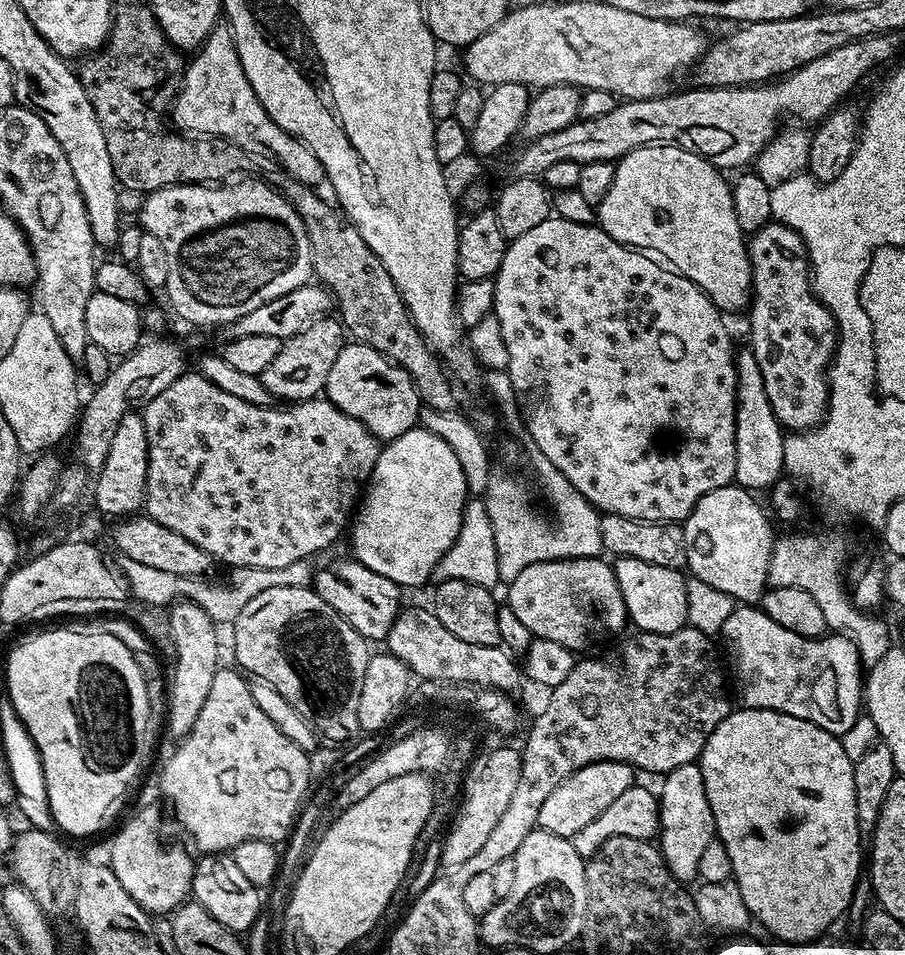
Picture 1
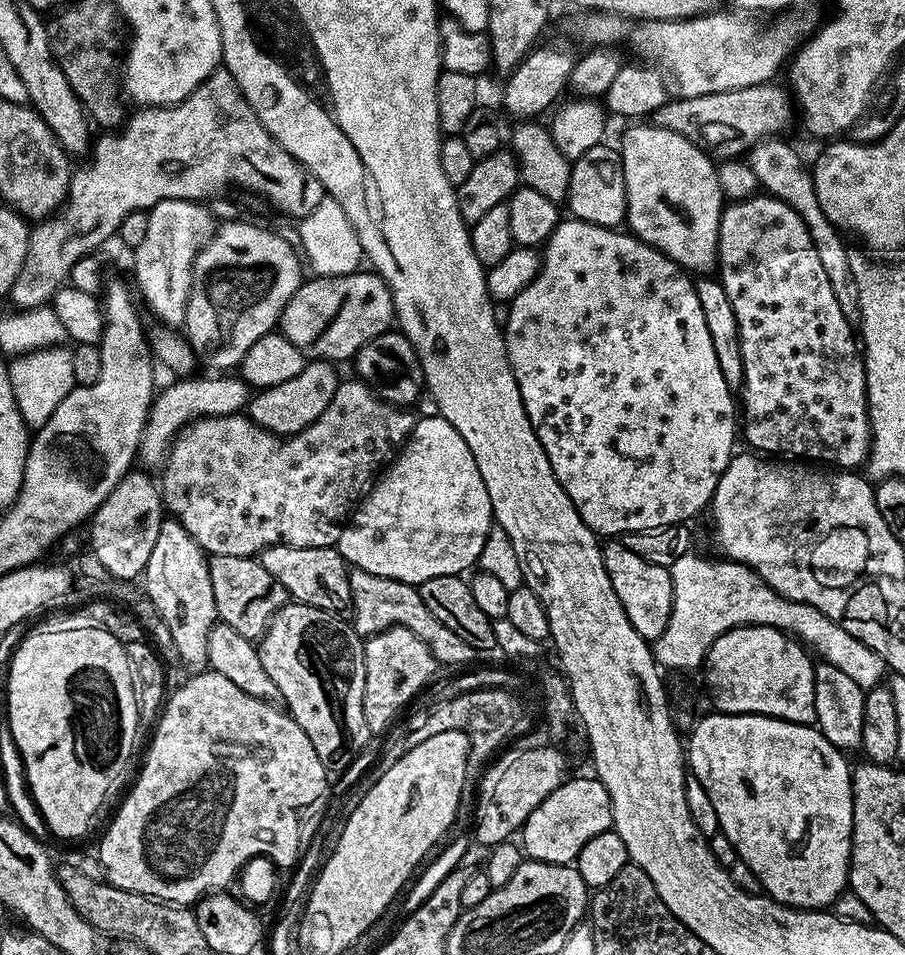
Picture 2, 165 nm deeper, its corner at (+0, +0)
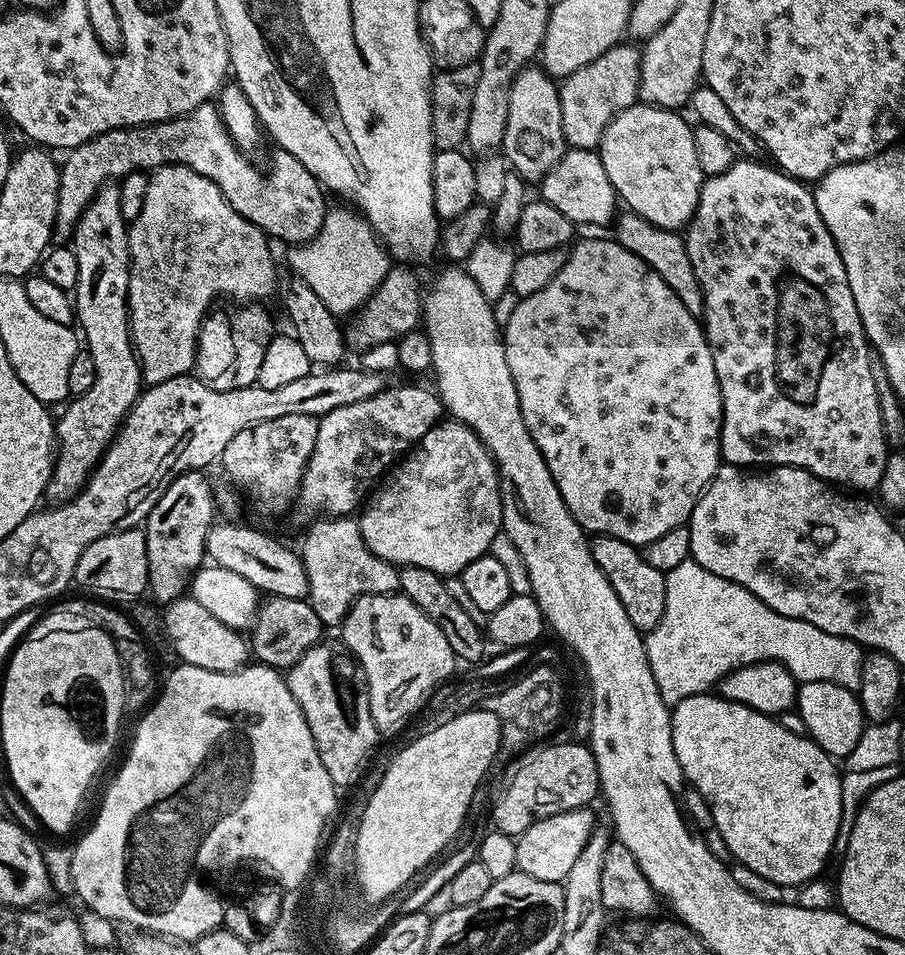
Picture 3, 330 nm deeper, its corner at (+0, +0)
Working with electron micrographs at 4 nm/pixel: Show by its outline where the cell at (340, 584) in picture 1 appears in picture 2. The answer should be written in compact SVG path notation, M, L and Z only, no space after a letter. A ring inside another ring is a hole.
M270 546L259 553L258 559L266 571L274 574L276 583L281 584L295 603L321 608L327 612L344 614L352 603L352 591L348 574L349 565L345 564L335 547L299 548L298 546Z

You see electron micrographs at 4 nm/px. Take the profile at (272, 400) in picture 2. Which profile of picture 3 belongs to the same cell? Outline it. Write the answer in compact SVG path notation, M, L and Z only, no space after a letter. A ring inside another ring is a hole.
M290 414L289 416L283 416L282 418L270 418L270 422L258 422L252 425L251 428L246 430L238 430L238 434L234 434L234 438L230 438L229 444L226 445L226 450L222 450L220 459L218 461L219 467L224 467L224 472L229 476L231 483L235 485L241 493L246 492L248 494L248 500L253 504L255 510L264 516L280 516L289 511L289 508L295 501L296 494L300 490L300 483L304 477L304 467L308 465L308 459L310 454L314 450L314 442L318 442L318 426L320 425L319 419L314 416L307 416L306 414Z

